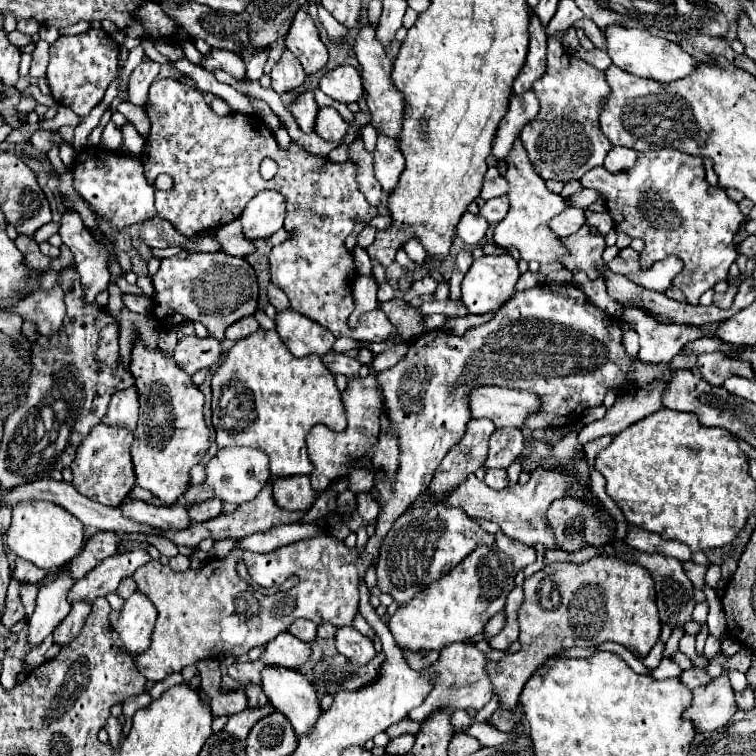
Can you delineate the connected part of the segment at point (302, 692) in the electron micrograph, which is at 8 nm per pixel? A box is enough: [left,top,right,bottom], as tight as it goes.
[260,667,322,735]

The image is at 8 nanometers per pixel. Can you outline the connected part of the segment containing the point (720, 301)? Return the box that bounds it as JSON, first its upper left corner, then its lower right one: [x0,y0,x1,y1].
[714,287,738,309]

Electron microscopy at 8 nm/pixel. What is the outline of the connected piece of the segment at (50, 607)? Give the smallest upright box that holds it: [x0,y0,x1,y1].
[28,575,74,647]

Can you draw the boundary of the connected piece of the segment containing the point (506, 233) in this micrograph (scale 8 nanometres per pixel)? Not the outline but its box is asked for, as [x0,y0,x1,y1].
[494,139,568,263]

